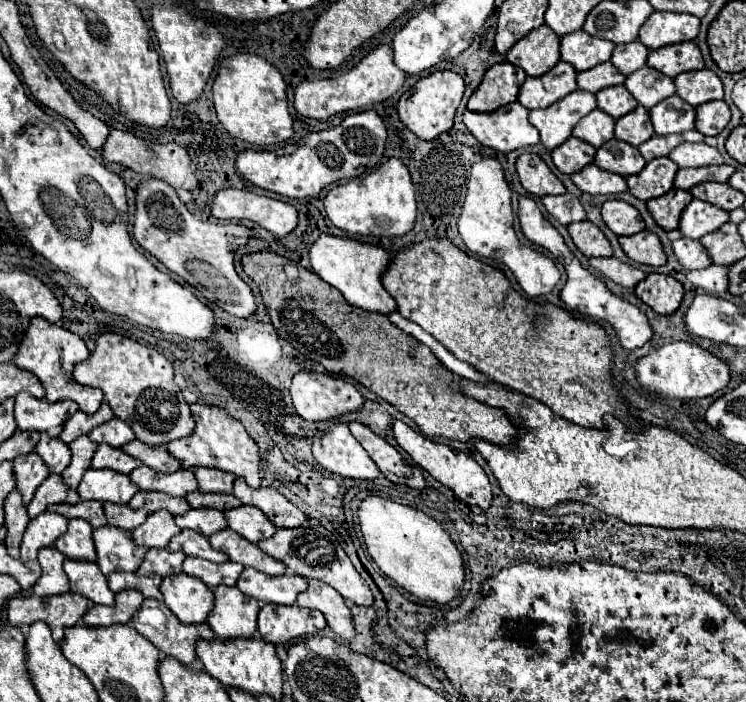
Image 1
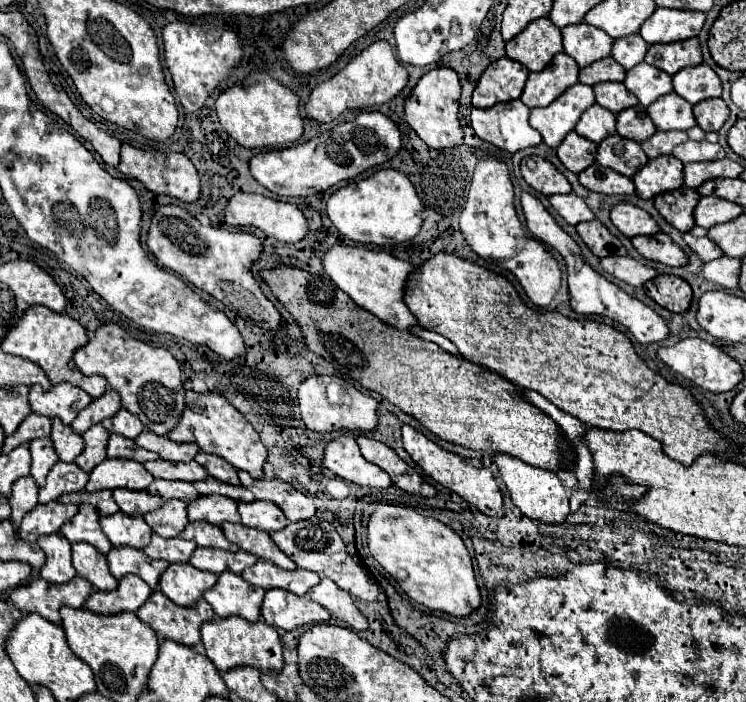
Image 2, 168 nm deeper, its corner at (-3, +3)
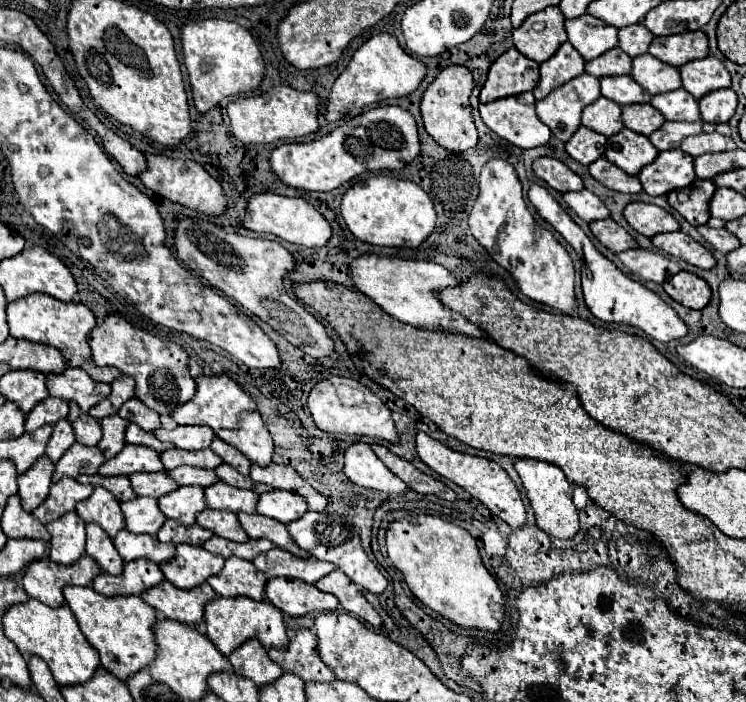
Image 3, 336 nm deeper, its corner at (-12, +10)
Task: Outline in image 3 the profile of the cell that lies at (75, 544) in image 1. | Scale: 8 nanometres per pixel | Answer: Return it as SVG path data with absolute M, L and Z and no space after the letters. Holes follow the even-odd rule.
M96 487L94 493L76 505L76 513L86 523L100 525L110 537L116 537L124 529L124 515L120 513L120 503L104 487Z

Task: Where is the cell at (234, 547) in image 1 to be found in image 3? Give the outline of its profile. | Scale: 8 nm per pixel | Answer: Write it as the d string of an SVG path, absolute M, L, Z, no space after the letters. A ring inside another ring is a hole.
M238 513L240 525L244 527L244 531L248 533L250 539L268 539L272 541L276 547L290 551L292 555L300 557L300 559L308 559L310 555L306 551L302 551L290 537L290 533L286 531L286 525L278 523L276 519L268 519L264 515L258 513Z

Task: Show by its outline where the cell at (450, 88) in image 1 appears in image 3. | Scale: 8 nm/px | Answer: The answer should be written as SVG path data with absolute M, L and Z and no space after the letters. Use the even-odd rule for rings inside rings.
M448 65L428 85L428 89L424 91L422 101L420 101L420 111L422 111L422 119L424 119L424 127L426 127L428 135L438 145L442 145L454 153L476 147L476 143L478 143L478 133L476 133L474 121L472 121L470 103L468 103L472 87L474 87L474 81L472 81L472 73L468 67Z

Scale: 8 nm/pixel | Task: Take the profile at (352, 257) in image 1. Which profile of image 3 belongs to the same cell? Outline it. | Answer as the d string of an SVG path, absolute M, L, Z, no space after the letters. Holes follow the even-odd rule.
M358 255L350 261L350 275L354 287L368 295L374 303L378 303L386 313L394 319L414 325L418 329L438 329L444 333L456 333L466 337L486 337L482 329L466 321L460 313L442 307L436 299L436 291L442 287L458 285L458 279L434 261L416 261L416 259L402 259L402 257L386 257L386 255Z

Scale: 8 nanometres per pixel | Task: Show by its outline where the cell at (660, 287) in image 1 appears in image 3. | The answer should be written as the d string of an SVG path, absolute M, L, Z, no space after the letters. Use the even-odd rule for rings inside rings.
M680 271L674 277L670 275L662 287L674 301L690 309L702 309L710 301L708 283L688 271Z

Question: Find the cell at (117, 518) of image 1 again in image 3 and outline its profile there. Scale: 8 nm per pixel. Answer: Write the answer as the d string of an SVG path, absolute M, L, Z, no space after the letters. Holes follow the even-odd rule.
M164 471L130 475L130 483L132 483L132 491L136 495L140 495L140 497L154 497L154 499L160 499L162 495L172 493L174 489L178 489L176 481L168 479Z

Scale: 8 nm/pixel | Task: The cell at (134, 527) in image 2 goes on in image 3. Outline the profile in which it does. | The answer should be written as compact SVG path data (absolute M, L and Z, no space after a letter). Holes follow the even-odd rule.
M136 497L132 501L120 503L126 529L132 533L146 533L146 535L156 535L166 517L160 513L156 499L152 497Z

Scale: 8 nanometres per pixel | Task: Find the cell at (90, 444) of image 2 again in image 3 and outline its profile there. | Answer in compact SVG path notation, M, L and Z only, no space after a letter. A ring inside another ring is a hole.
M110 415L104 417L100 423L102 423L102 439L98 443L98 449L104 453L104 459L110 459L124 447L124 431L128 421L120 419L118 415Z

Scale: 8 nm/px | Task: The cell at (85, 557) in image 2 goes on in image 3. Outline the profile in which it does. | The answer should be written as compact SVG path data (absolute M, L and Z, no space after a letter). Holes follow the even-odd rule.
M94 523L86 525L86 553L100 565L104 573L120 575L124 569L124 561L118 555L112 539Z

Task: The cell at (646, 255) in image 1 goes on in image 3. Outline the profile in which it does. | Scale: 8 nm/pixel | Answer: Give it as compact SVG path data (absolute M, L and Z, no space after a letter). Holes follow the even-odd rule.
M682 231L660 233L660 235L654 235L650 241L654 243L654 247L666 251L668 255L680 257L700 269L712 269L716 263L712 253L706 247L702 247L698 241L694 241L690 235L686 235Z

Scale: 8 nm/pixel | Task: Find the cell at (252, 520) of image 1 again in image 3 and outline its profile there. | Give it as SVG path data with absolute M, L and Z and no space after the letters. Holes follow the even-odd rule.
M270 491L260 495L256 513L272 517L284 525L300 519L308 511L306 501L290 491Z

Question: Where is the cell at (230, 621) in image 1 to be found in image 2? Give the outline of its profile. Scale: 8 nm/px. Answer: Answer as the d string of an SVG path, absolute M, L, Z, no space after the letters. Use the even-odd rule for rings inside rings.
M223 572L219 574L215 588L209 588L203 598L213 606L219 618L241 616L247 622L257 622L263 594L263 588L251 588L251 584L241 580L239 574Z

